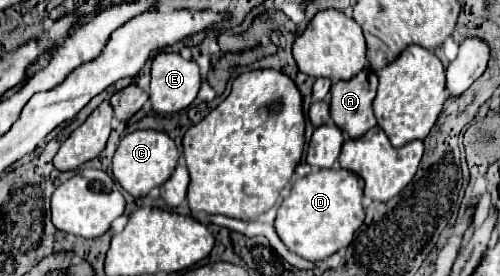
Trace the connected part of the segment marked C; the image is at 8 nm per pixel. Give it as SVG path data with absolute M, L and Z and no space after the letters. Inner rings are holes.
M134 131L120 141L112 159L112 173L124 191L128 191L132 197L144 197L154 187L160 187L172 175L178 157L180 153L178 153L176 143L166 133Z

